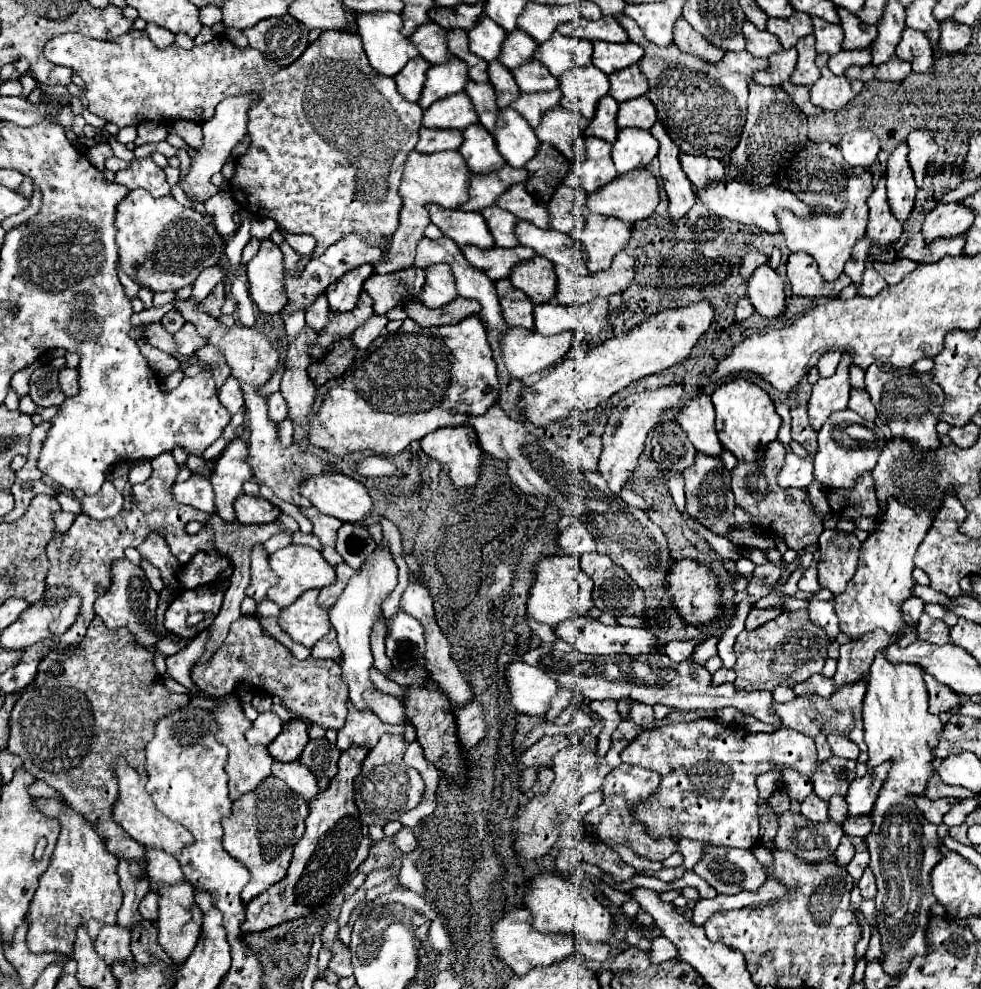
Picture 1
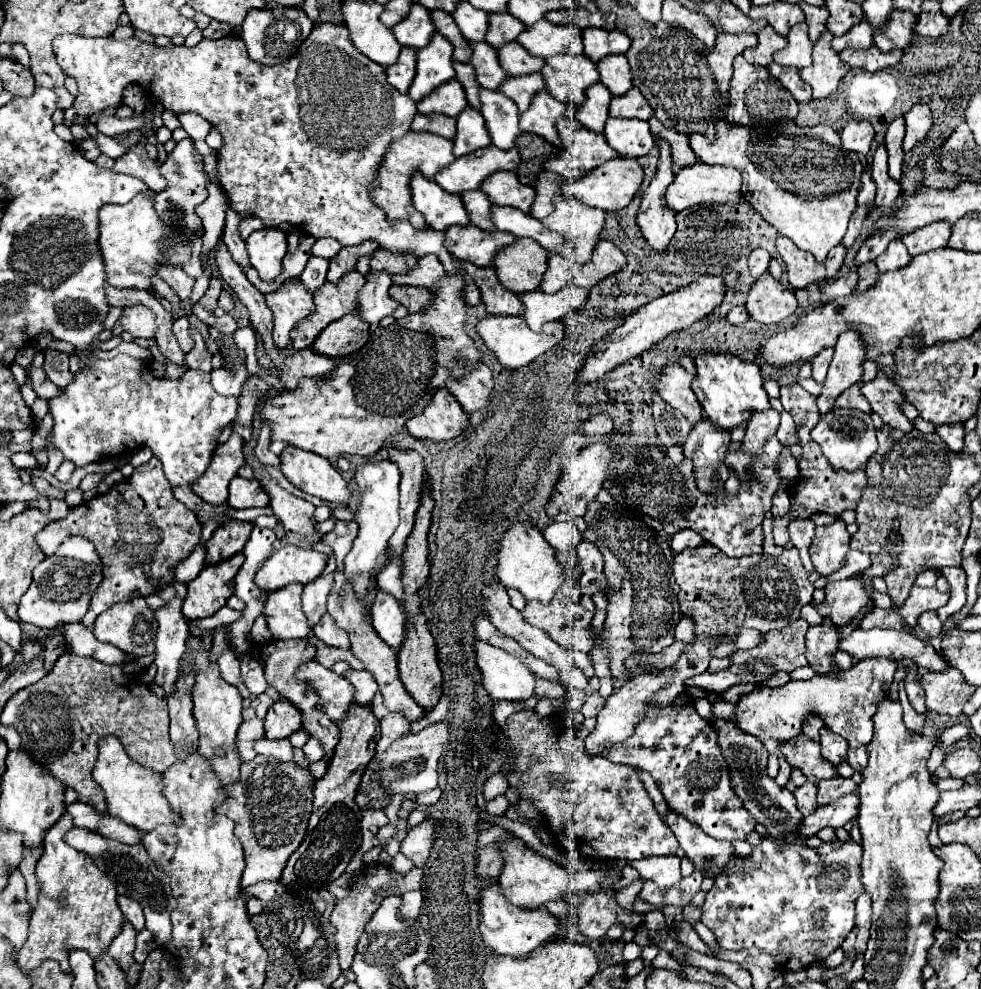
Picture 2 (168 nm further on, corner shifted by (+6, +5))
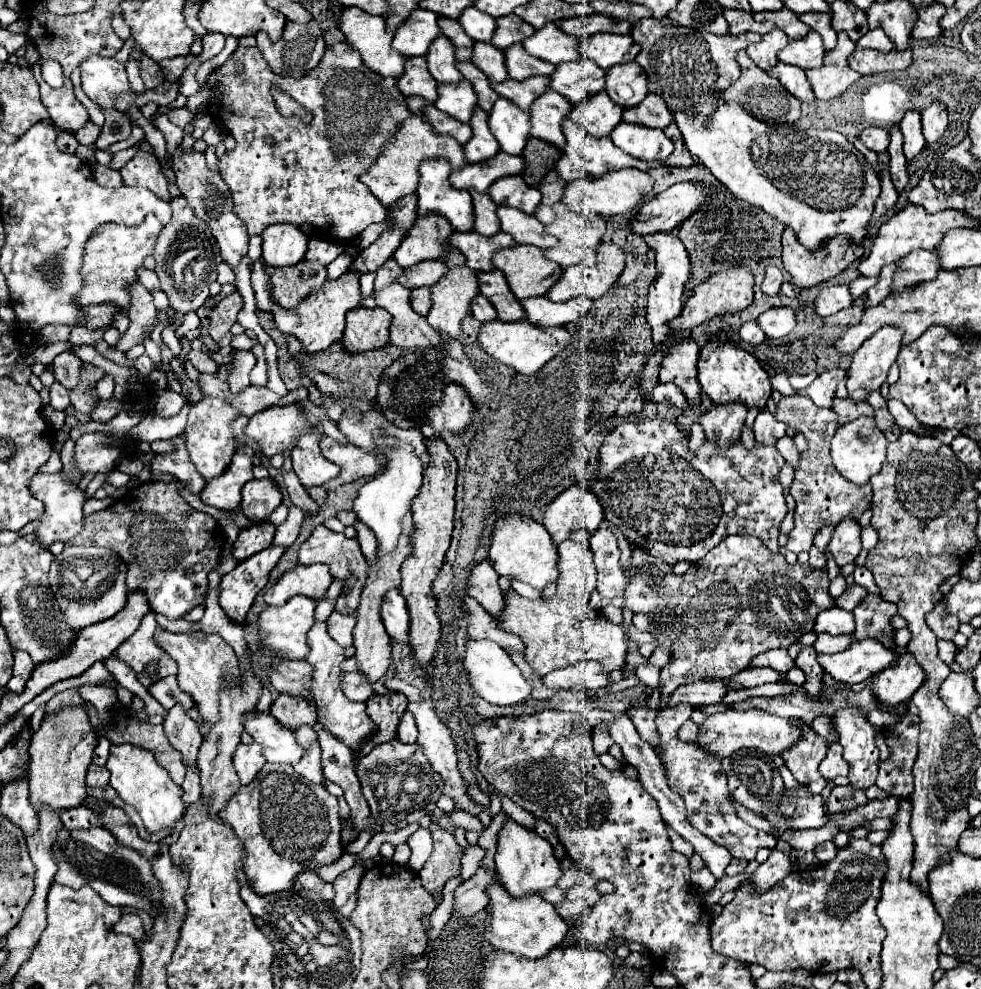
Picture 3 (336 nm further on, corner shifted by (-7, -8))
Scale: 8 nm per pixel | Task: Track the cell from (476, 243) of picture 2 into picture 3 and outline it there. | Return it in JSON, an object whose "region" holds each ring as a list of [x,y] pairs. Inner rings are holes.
{"region":[[[453,231],[449,235],[449,243],[453,247],[457,247],[465,259],[467,259],[467,267],[471,267],[473,271],[491,271],[493,263],[491,257],[495,251],[505,249],[505,247],[513,247],[515,241],[511,235],[499,231],[497,235],[485,237],[485,235],[477,235],[475,231]]]}

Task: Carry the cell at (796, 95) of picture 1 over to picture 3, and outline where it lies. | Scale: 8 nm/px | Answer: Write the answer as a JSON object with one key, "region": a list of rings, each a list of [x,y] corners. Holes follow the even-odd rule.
{"region":[[[777,63],[773,69],[767,71],[771,77],[779,79],[781,85],[791,91],[791,95],[795,95],[797,99],[801,101],[813,101],[815,95],[813,95],[813,89],[805,77],[805,71],[801,67],[793,67],[793,65],[787,65],[787,63]]]}

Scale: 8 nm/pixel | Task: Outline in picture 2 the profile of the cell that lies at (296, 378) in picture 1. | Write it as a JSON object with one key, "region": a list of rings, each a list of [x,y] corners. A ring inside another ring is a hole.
{"region":[[[296,282],[278,288],[276,292],[270,292],[266,296],[266,304],[274,314],[274,330],[272,330],[274,344],[282,356],[290,356],[288,352],[292,348],[290,330],[314,312],[312,296],[300,282]]]}

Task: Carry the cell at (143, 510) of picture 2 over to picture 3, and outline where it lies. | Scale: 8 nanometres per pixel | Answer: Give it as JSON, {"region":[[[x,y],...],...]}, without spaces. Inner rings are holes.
{"region":[[[149,481],[141,483],[133,489],[129,489],[121,499],[117,499],[111,507],[93,513],[85,519],[85,525],[77,537],[63,543],[53,543],[49,551],[53,555],[61,553],[67,545],[97,545],[97,547],[111,547],[115,553],[121,555],[121,559],[127,563],[127,585],[129,591],[145,591],[149,597],[149,605],[155,613],[165,615],[167,619],[179,619],[185,613],[189,613],[193,607],[201,605],[207,595],[209,585],[209,571],[213,571],[219,565],[219,555],[225,543],[223,529],[219,523],[205,513],[195,511],[179,493],[175,483],[159,483]]]}

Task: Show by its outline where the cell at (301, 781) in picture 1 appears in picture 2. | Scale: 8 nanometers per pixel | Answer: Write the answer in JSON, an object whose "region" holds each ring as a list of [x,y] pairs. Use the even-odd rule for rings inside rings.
{"region":[[[262,738],[260,742],[256,742],[254,750],[264,756],[274,756],[280,762],[294,762],[294,752],[292,752],[294,748],[292,748],[290,740],[286,740],[286,738],[284,738],[284,742],[268,742],[266,738]]]}

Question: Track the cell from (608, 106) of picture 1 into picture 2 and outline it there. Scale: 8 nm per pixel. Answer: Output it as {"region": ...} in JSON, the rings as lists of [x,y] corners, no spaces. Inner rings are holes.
{"region":[[[598,82],[596,86],[590,86],[590,90],[586,90],[586,102],[580,108],[574,104],[567,104],[565,116],[569,119],[578,118],[580,124],[584,124],[586,128],[594,132],[602,132],[604,122],[608,120],[606,108],[610,100],[612,100],[612,94],[608,92],[608,88],[604,88],[604,84]]]}

